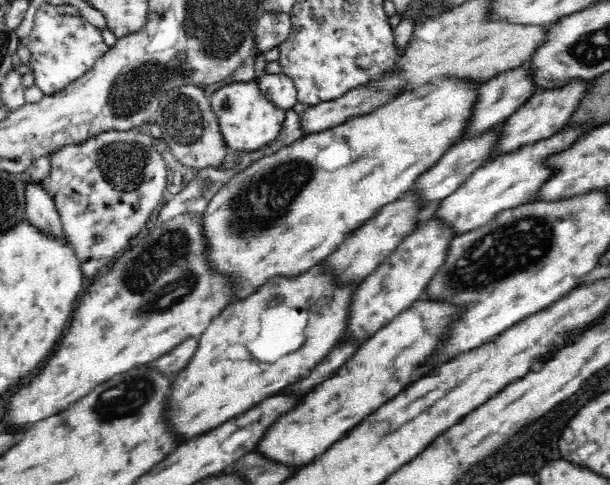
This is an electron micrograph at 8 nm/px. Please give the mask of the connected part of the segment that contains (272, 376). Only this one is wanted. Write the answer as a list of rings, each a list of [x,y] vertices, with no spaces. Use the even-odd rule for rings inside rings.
[[[320,262],[299,276],[269,279],[251,297],[227,305],[198,338],[197,349],[189,363],[176,372],[179,383],[175,383],[175,427],[179,427],[183,443],[187,443],[187,439],[195,439],[195,435],[203,435],[203,431],[211,431],[211,427],[219,427],[219,423],[225,423],[243,411],[249,411],[255,403],[267,399],[267,395],[278,395],[284,387],[305,378],[347,331],[355,287],[358,287],[355,282],[344,286],[337,284],[333,274],[329,274]],[[293,309],[307,313],[305,325],[303,319],[293,319]]]

